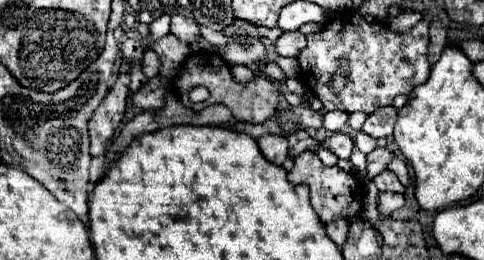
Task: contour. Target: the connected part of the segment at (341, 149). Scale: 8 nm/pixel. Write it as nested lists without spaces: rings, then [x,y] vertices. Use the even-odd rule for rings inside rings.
[[[334,134],[330,140],[324,140],[320,146],[328,146],[338,158],[350,158],[354,150],[354,140],[350,134]]]

